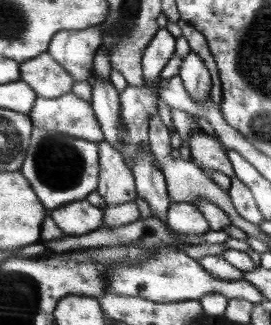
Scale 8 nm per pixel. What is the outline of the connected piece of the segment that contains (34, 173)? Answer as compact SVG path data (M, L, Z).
M33 127L29 148L20 168L21 174L32 184L38 200L50 210L57 209L64 203L88 200L94 207L104 209L106 202L95 190L99 183L98 143L81 141L68 133L46 131Z

